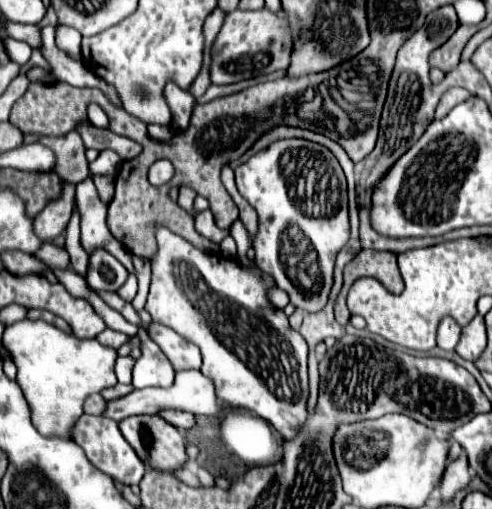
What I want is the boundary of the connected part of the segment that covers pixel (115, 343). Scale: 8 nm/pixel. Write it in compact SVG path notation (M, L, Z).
M105 329L105 333L99 333L99 343L101 345L109 345L113 349L119 349L129 337L125 333L119 333L119 331L113 331L113 329Z

